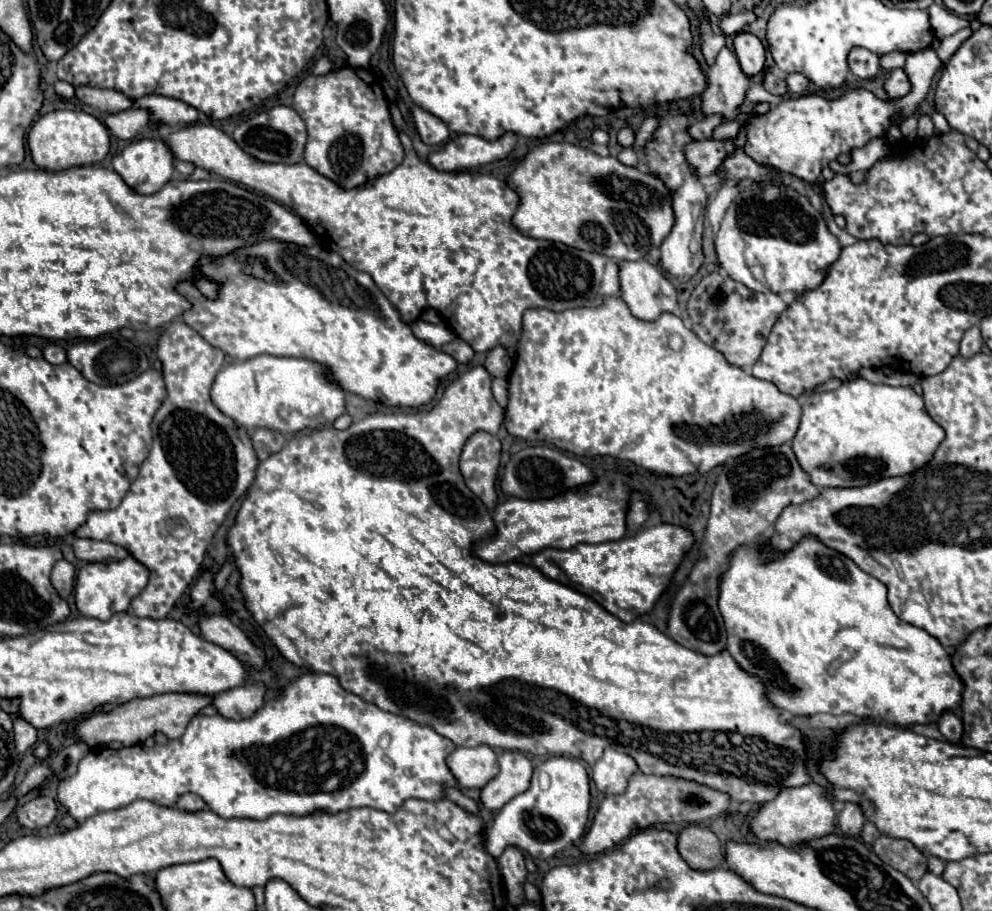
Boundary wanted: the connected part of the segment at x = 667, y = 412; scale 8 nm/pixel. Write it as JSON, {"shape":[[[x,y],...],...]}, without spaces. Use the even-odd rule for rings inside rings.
{"shape":[[[605,298],[603,306],[597,306],[597,308],[577,308],[577,310],[565,310],[565,312],[551,312],[543,308],[527,310],[523,316],[523,334],[517,346],[517,360],[507,380],[509,380],[509,404],[505,408],[505,426],[509,434],[519,436],[523,440],[541,440],[561,450],[573,452],[575,456],[613,456],[621,460],[631,460],[633,464],[641,468],[647,468],[659,474],[671,474],[671,476],[709,472],[711,468],[725,464],[729,458],[739,458],[755,448],[787,444],[793,440],[803,414],[801,402],[797,398],[787,396],[785,392],[779,392],[779,388],[775,388],[775,384],[767,380],[759,380],[751,374],[745,374],[741,368],[727,364],[723,354],[711,348],[709,344],[705,344],[703,340],[699,340],[689,328],[683,326],[681,318],[665,312],[655,322],[643,322],[629,312],[627,304],[621,298]],[[673,336],[681,338],[679,348],[671,346]]]}

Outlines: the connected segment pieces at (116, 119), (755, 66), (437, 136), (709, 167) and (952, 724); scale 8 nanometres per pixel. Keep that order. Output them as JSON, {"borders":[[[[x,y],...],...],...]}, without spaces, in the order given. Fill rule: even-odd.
{"borders":[[[[129,108],[117,116],[105,116],[105,124],[117,138],[131,140],[141,128],[151,124],[151,120],[149,120],[149,114],[145,110]]],[[[739,32],[733,38],[737,60],[747,76],[757,76],[765,68],[765,48],[761,40],[751,32]]],[[[419,106],[411,108],[411,116],[413,116],[417,132],[419,132],[419,136],[425,144],[437,146],[437,144],[443,144],[449,138],[447,126],[437,116],[431,116],[429,112],[423,112],[423,108],[419,108]]],[[[703,140],[703,142],[689,142],[687,148],[683,148],[683,154],[687,156],[687,164],[691,164],[691,170],[697,176],[711,176],[721,160],[727,156],[725,144],[717,140]]],[[[945,712],[945,714],[939,718],[937,726],[939,726],[939,730],[941,730],[941,734],[943,734],[943,738],[945,738],[947,742],[951,742],[951,744],[961,744],[963,724],[961,724],[961,720],[959,720],[957,714]]]]}

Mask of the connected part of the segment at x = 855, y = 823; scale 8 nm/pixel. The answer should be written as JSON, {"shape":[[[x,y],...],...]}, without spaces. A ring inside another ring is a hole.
{"shape":[[[845,804],[843,810],[837,814],[837,826],[845,836],[859,836],[861,826],[865,824],[865,816],[857,804]]]}

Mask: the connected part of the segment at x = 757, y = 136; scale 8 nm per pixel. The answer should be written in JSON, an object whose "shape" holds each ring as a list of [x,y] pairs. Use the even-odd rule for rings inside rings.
{"shape":[[[931,48],[907,54],[903,70],[909,76],[911,92],[899,100],[881,100],[865,88],[851,88],[837,100],[827,100],[817,94],[787,98],[771,106],[767,114],[755,116],[749,122],[745,154],[759,164],[773,166],[805,182],[817,182],[829,162],[837,160],[841,154],[851,154],[855,148],[863,148],[875,138],[883,138],[891,126],[891,120],[901,124],[913,116],[921,100],[927,96],[931,80],[939,68],[941,60]]]}

